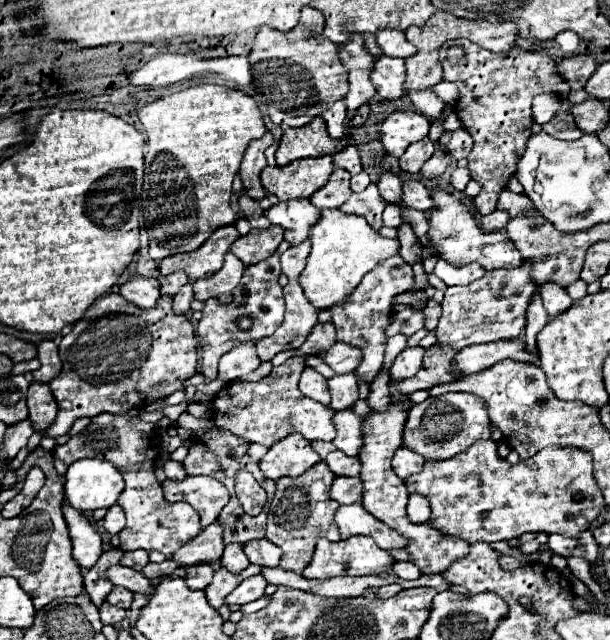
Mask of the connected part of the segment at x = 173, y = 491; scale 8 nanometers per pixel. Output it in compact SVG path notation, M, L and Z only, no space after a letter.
M187 476L181 482L163 482L165 500L189 502L201 516L203 528L217 520L221 508L229 502L227 488L211 476Z

